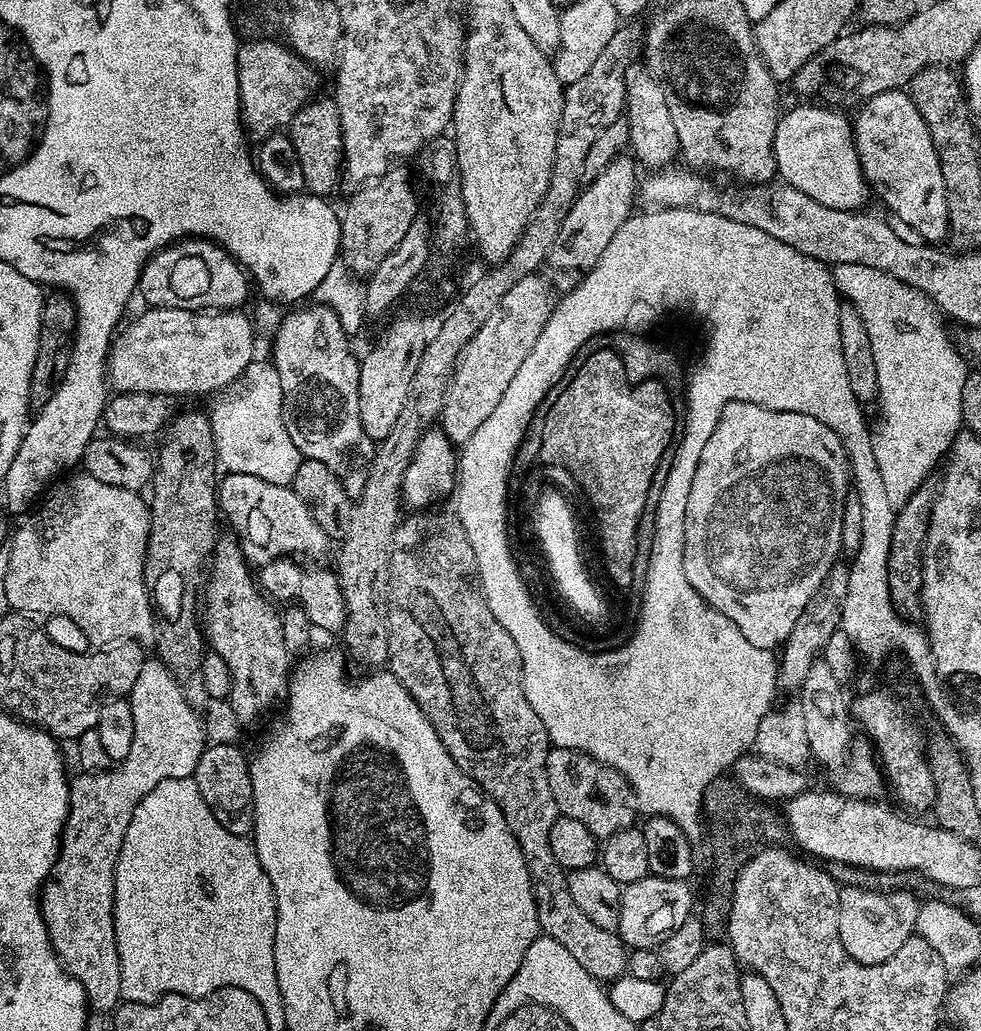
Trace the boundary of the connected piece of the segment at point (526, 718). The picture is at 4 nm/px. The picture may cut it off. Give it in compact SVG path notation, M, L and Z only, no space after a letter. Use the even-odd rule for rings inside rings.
M420 510L415 514L408 514L412 516L405 515L401 519L400 525L396 527L396 541L392 547L392 557L390 558L390 586L388 587L390 646L388 647L387 667L396 675L398 682L402 682L402 686L406 686L406 690L414 698L414 702L418 702L422 714L426 714L430 726L434 726L438 738L442 738L442 746L446 746L448 753L456 760L456 765L475 784L480 785L480 789L486 792L488 797L496 803L498 810L502 810L502 814L522 850L522 858L526 862L526 870L530 874L541 933L554 938L554 942L562 942L562 946L566 946L566 950L570 950L571 956L580 963L582 970L586 970L586 974L590 974L595 980L601 982L619 980L628 970L629 949L616 932L602 930L602 926L594 926L594 922L590 922L590 918L586 918L586 914L582 914L582 910L578 910L574 897L570 894L566 869L558 866L558 861L554 859L554 853L550 850L550 826L554 826L558 815L554 794L550 790L548 775L546 774L546 754L550 747L550 741L546 734L546 726L542 726L542 718L538 718L538 714L534 714L534 706L530 706L530 702L526 702L524 682L520 675L522 658L518 654L518 645L515 644L514 638L510 638L510 634L506 634L502 622L498 622L498 618L494 618L494 614L484 597L484 591L480 589L478 562L474 558L474 550L470 546L466 530L461 526L455 515L448 513L447 516L444 512L436 511L440 510Z

